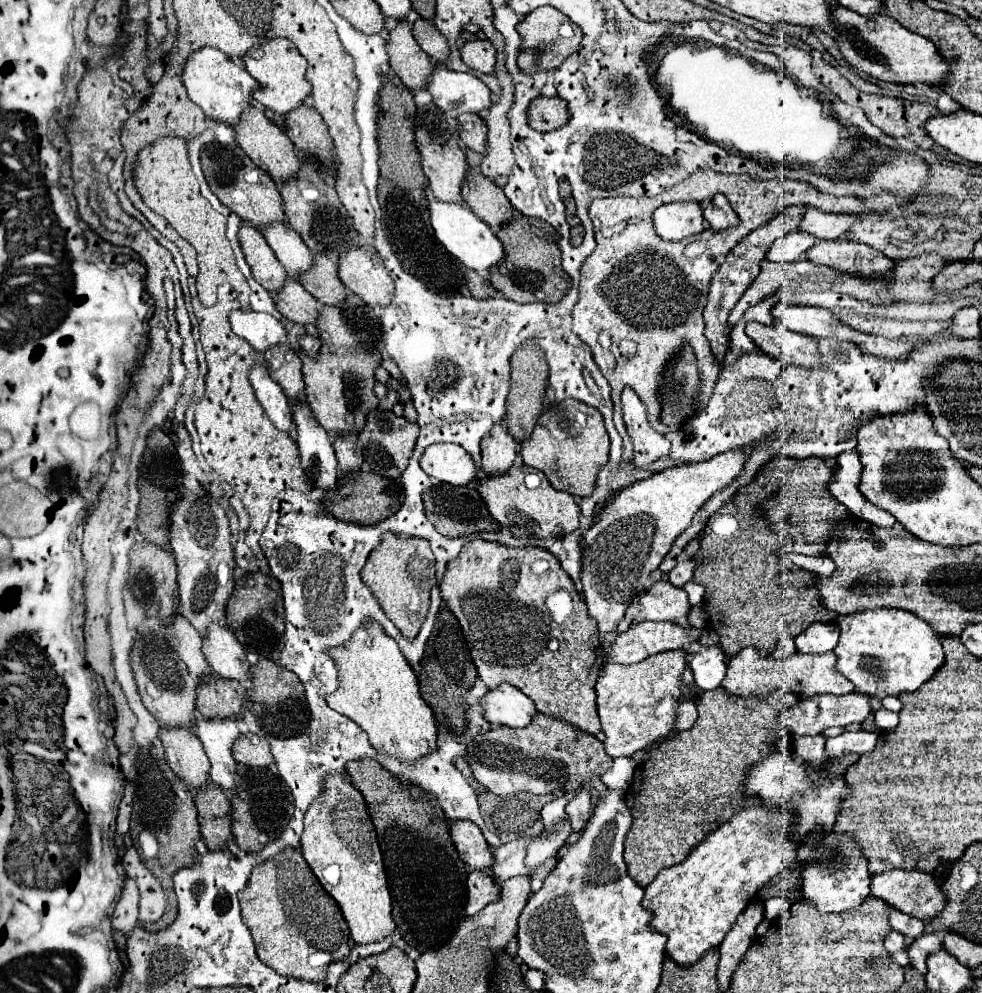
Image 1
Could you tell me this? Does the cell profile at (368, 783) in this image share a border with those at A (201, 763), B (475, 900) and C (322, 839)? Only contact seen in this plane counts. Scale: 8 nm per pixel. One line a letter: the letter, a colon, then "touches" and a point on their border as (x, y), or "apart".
A: apart
B: touches (466, 895)
C: touches (386, 876)

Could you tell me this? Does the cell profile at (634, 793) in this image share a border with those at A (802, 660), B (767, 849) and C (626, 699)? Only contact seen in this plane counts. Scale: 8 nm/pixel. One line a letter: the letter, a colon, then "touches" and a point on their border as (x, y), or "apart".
A: touches (758, 697)
B: touches (701, 841)
C: touches (661, 738)

